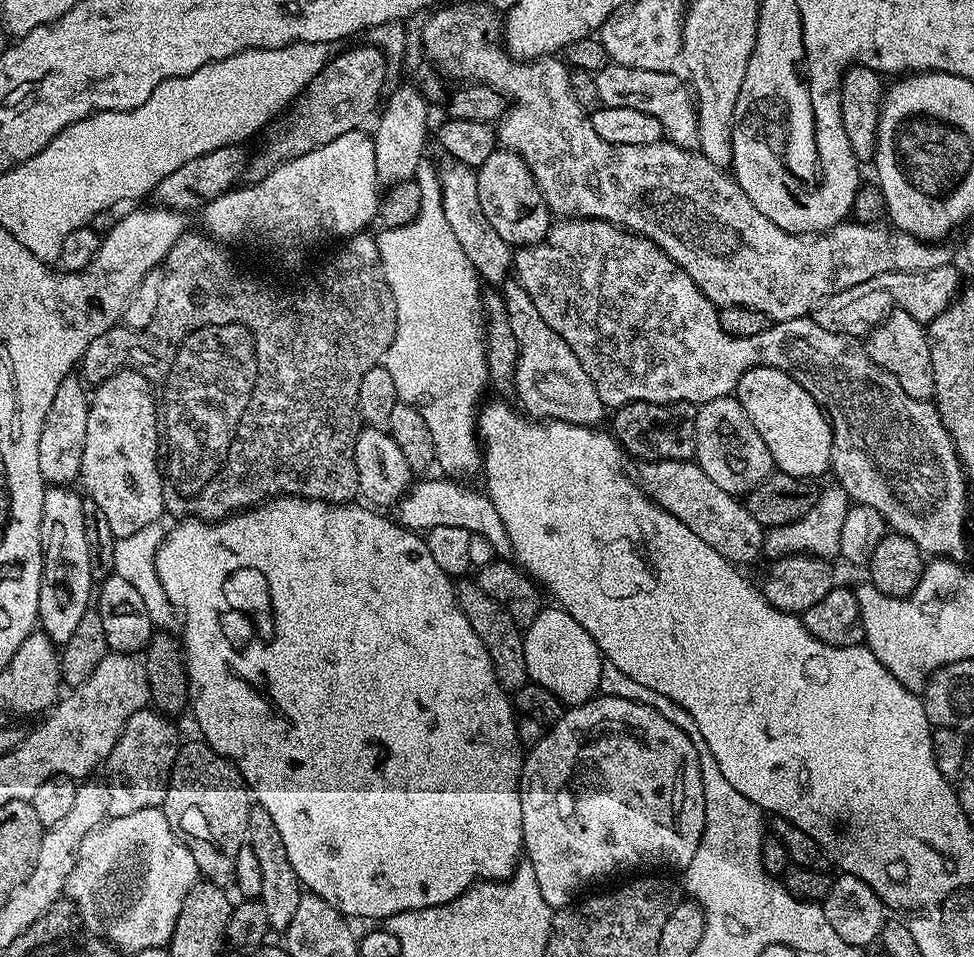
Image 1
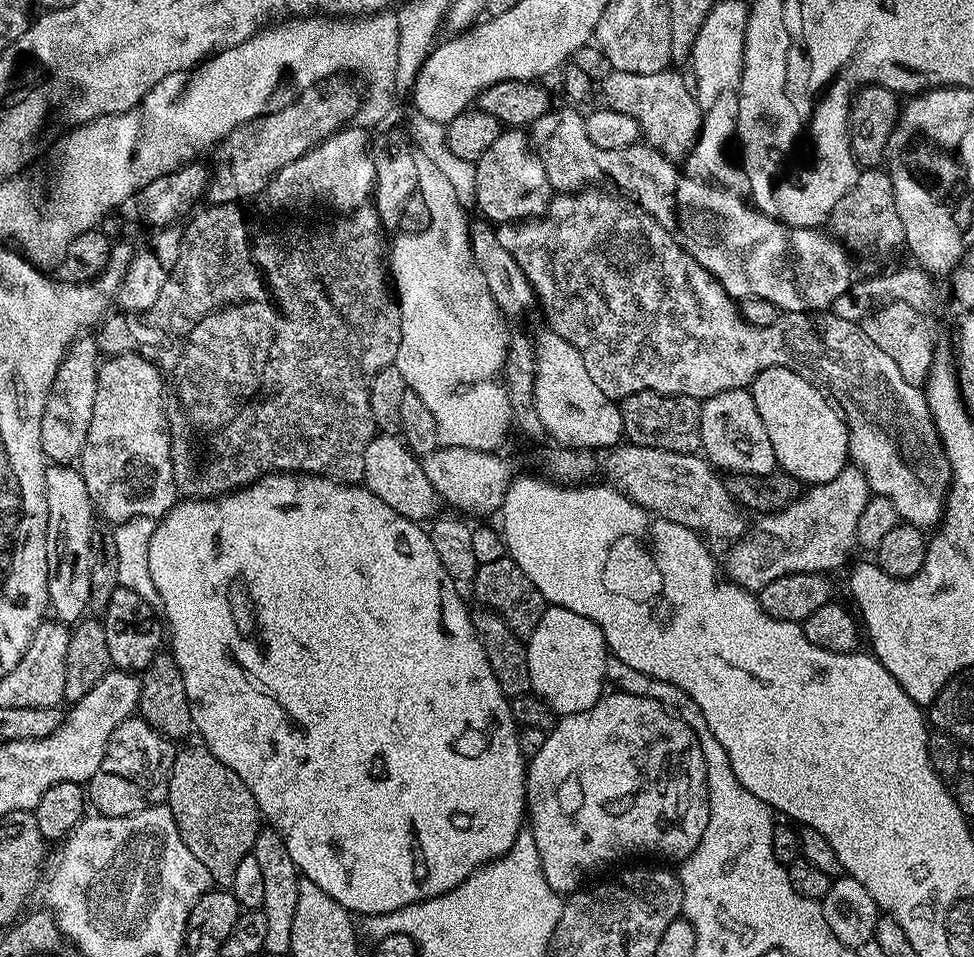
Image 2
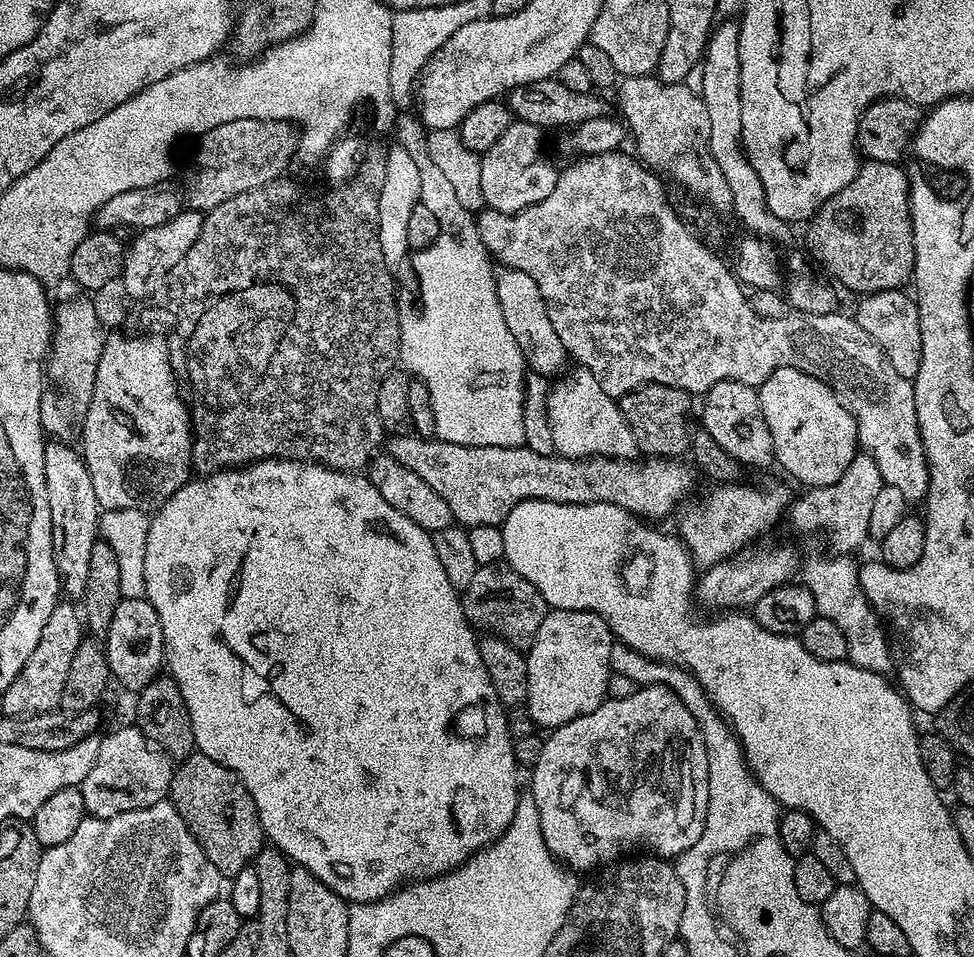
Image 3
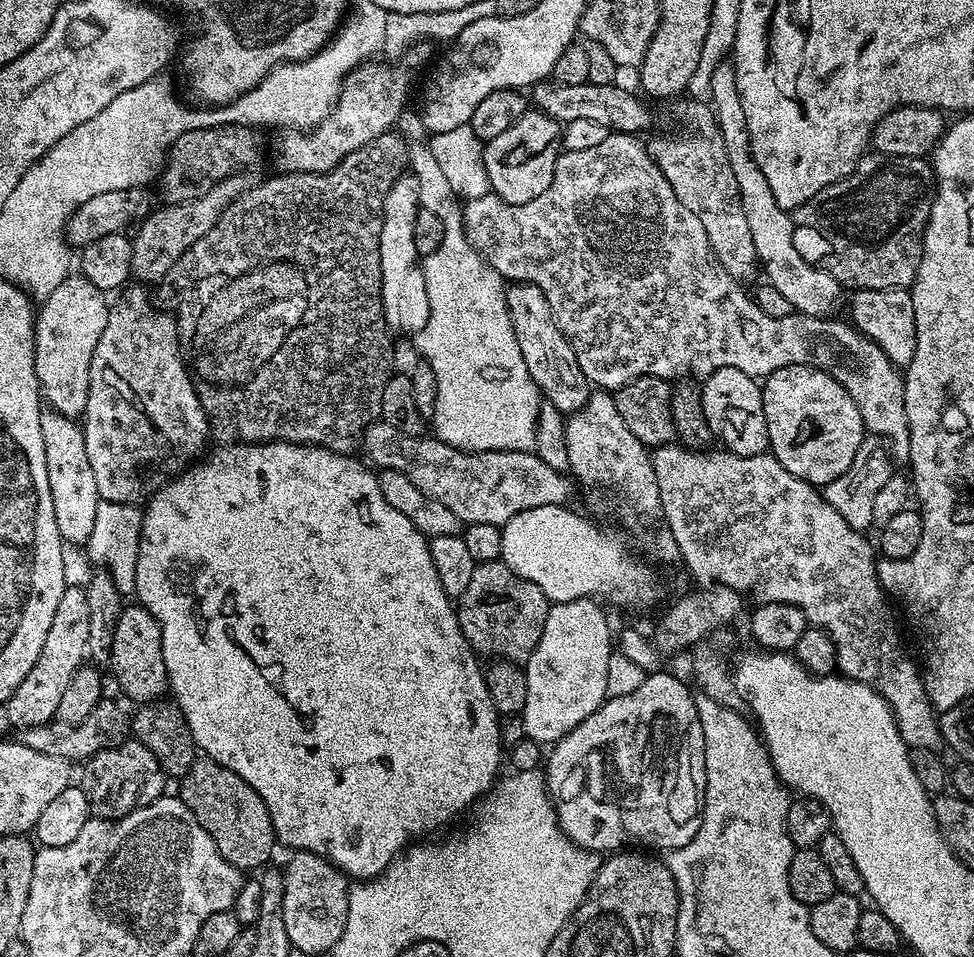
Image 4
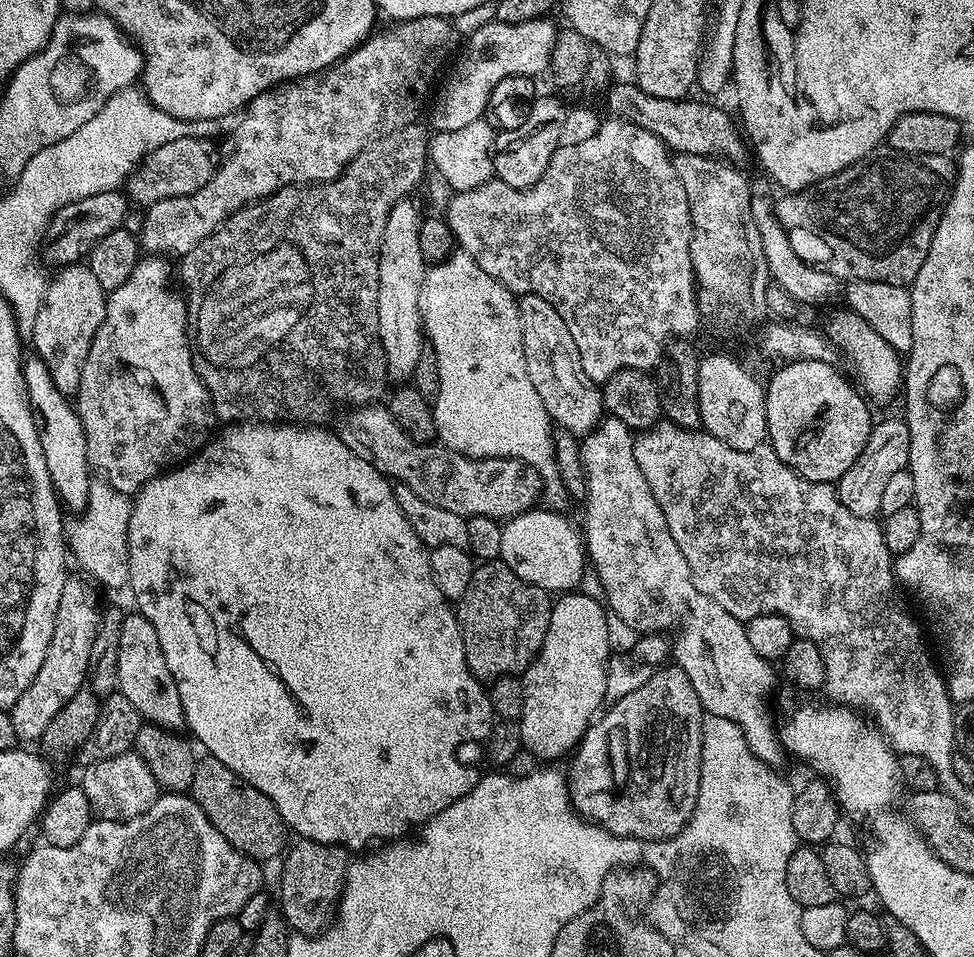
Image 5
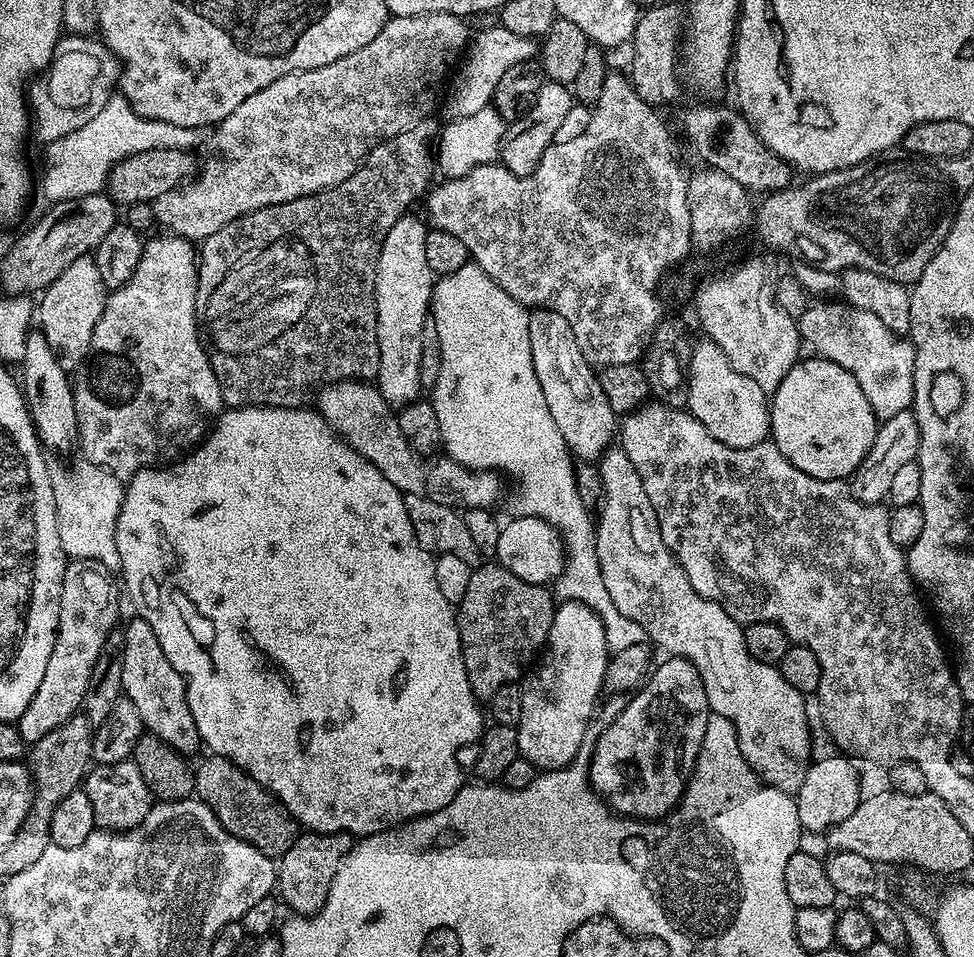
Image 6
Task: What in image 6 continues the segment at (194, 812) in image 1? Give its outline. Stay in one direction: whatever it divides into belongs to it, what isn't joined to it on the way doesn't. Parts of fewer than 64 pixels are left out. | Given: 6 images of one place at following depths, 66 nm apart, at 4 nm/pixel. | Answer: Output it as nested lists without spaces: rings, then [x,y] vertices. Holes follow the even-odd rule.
[[[211,753],[206,758],[195,769],[197,799],[210,806],[220,825],[240,841],[250,842],[256,849],[273,858],[288,852],[300,835],[300,827],[284,804],[245,774],[232,760],[216,753]]]

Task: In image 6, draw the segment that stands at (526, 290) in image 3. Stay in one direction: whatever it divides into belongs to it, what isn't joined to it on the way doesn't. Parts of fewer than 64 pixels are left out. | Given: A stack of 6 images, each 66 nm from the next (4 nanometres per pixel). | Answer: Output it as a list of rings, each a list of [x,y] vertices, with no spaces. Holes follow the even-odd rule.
[[[535,309],[528,317],[530,322],[530,350],[533,370],[533,379],[539,382],[545,395],[546,404],[554,422],[558,425],[558,431],[566,442],[569,452],[580,462],[596,462],[608,451],[618,432],[618,414],[607,401],[603,393],[602,384],[595,367],[586,359],[581,347],[578,346],[574,330],[570,322],[566,321],[556,311],[548,309]]]

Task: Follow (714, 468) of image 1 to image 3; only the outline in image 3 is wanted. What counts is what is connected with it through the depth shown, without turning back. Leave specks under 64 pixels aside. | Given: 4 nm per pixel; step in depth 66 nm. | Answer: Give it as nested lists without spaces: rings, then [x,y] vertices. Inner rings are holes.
[[[727,380],[718,382],[703,397],[704,420],[702,426],[726,450],[728,456],[733,456],[742,466],[748,464],[772,464],[772,439],[766,426],[766,418],[762,418],[760,394],[749,384]]]

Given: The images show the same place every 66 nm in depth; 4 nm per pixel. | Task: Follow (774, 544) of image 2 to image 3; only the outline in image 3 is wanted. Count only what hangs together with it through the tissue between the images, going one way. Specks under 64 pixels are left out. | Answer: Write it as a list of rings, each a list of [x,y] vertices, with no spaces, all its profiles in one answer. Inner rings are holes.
[[[857,454],[854,462],[846,466],[846,474],[838,482],[821,488],[809,488],[801,500],[793,499],[790,504],[792,524],[796,528],[821,528],[832,543],[831,551],[836,554],[852,554],[863,540],[869,539],[868,526],[874,498],[885,482],[880,477],[874,458],[867,454]],[[776,548],[773,552],[756,552],[749,560],[733,558],[723,560],[711,568],[701,571],[694,584],[694,596],[699,607],[712,610],[748,610],[770,590],[791,581],[801,567],[801,557],[796,557],[792,548]],[[701,575],[701,576],[700,576]],[[704,607],[704,608],[703,608]]]

